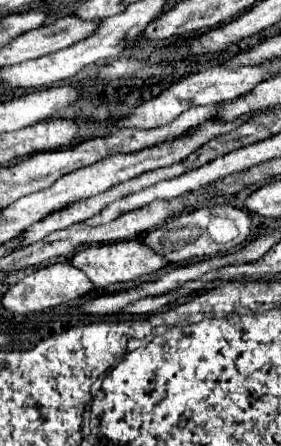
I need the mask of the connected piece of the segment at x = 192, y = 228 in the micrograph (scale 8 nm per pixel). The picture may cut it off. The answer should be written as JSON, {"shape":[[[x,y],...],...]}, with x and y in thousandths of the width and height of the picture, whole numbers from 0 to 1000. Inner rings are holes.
{"shape":[[[794,455],[794,464],[786,460],[758,460],[758,464],[730,460],[730,464],[694,469],[694,473],[665,473],[665,478],[623,482],[623,504],[594,500],[594,504],[580,504],[580,509],[523,522],[523,531],[509,540],[530,545],[537,554],[552,554],[559,572],[580,572],[609,590],[651,590],[651,585],[687,581],[687,576],[708,576],[708,581],[722,581],[722,576],[765,576],[779,567],[836,558],[836,554],[865,549],[886,527],[893,527],[893,482],[886,482],[886,473],[829,464],[815,455]],[[765,491],[815,491],[822,504],[836,509],[836,522],[801,545],[765,540],[758,527],[751,527],[751,518],[744,518],[744,504]]]}

